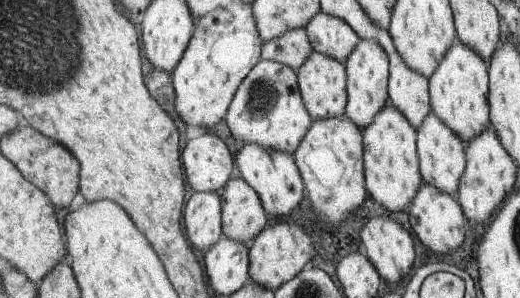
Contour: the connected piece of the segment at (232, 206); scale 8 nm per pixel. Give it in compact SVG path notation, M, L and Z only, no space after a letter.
M234 178L220 190L224 203L221 208L221 226L224 236L248 245L268 227L261 199L243 178Z

